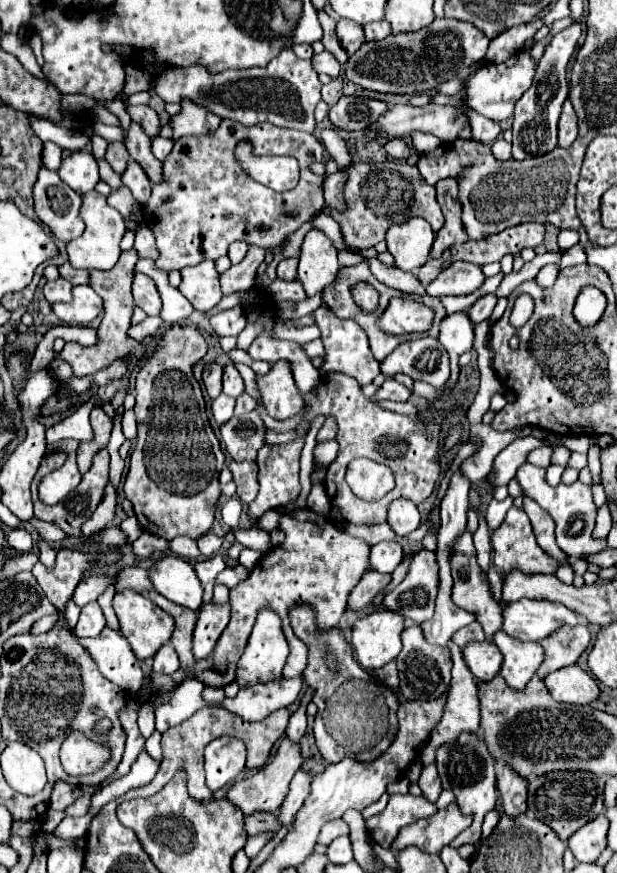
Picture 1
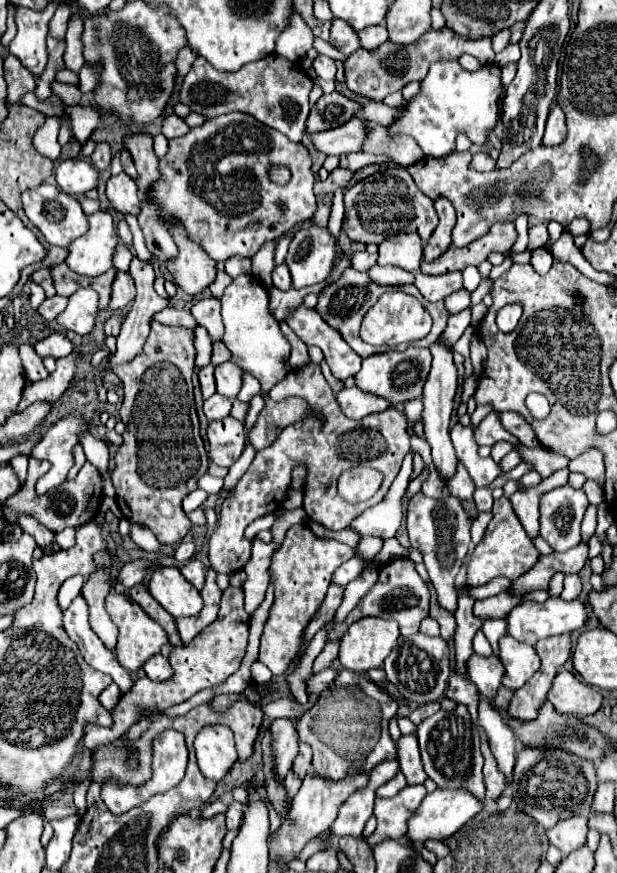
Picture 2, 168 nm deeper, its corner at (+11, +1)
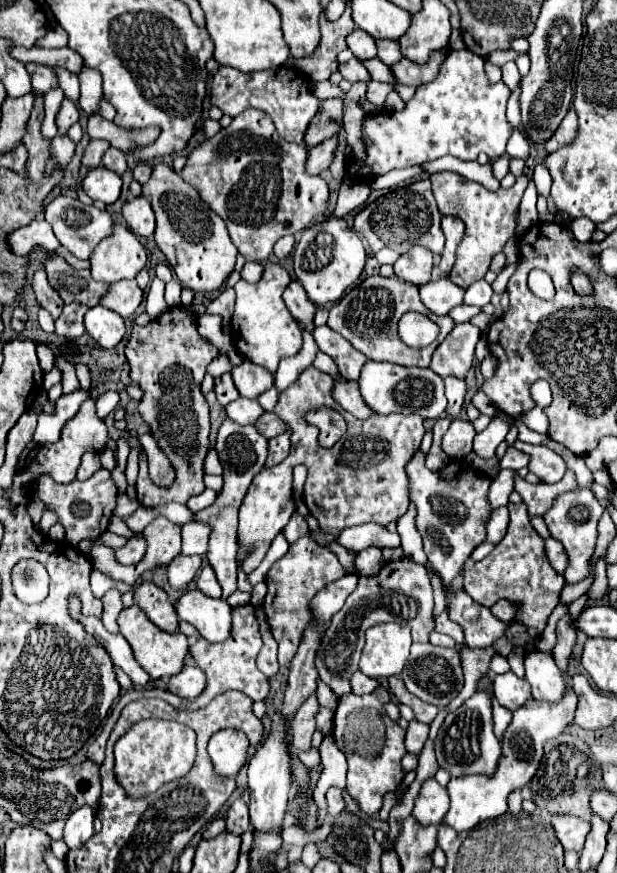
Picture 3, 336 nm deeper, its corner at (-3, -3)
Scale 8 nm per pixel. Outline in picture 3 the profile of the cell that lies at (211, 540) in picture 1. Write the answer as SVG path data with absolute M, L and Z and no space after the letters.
M177 554L169 566L167 566L167 578L169 578L169 586L173 590L183 592L189 582L197 576L197 572L201 570L201 556L185 556L185 554Z

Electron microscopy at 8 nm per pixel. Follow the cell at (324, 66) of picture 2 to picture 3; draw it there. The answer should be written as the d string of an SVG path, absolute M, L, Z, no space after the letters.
M351 58L351 60L345 62L345 64L339 64L339 72L341 72L343 78L349 80L349 82L369 82L369 80L371 80L367 68L365 68L363 62L357 60L357 58Z

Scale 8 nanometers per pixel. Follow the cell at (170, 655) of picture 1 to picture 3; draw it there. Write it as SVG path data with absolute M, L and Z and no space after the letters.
M185 666L179 674L171 676L171 680L169 680L169 692L173 692L175 696L181 696L181 698L187 698L187 700L201 696L205 686L207 686L205 672L201 668L193 668L193 666Z

